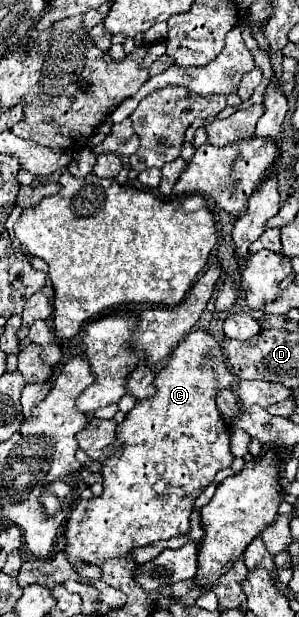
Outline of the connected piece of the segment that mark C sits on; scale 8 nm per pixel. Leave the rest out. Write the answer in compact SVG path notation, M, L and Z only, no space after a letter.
M194 330L190 332L170 354L168 358L168 364L158 372L156 380L154 380L154 386L156 386L156 394L148 400L142 400L138 402L128 414L126 414L126 420L122 424L118 424L118 430L116 430L116 438L120 440L120 448L116 448L104 462L102 462L102 468L100 468L100 474L104 478L104 492L100 496L92 496L90 500L80 500L76 504L76 508L72 510L68 522L66 522L66 554L68 554L68 560L74 564L74 562L88 562L88 564L96 564L100 566L104 560L108 558L118 558L118 556L126 556L128 552L136 550L136 548L144 548L144 546L150 546L158 540L170 540L170 538L176 538L176 536L184 536L188 534L190 530L190 514L192 514L192 508L194 508L194 500L196 496L214 480L216 472L230 466L234 462L234 456L230 452L230 428L228 424L222 420L218 408L216 408L216 396L224 390L224 388L232 388L232 382L234 382L234 374L232 370L228 370L226 366L226 358L224 358L224 350L220 346L220 342L206 330Z

